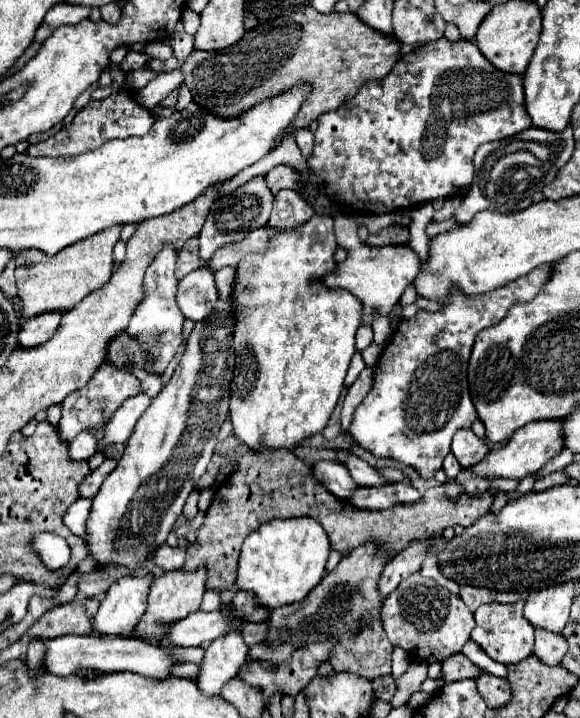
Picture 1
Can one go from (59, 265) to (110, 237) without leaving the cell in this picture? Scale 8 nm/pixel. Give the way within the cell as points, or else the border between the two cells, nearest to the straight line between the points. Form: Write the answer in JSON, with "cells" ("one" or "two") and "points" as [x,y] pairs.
{"cells":"one","points":[[90,262]]}

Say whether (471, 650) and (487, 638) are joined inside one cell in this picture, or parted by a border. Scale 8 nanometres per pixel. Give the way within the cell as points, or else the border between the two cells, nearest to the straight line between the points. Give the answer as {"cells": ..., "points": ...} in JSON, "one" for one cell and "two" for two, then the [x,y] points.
{"cells":"two","points":[[470,638],[473,641],[475,641],[476,644],[479,644],[480,648],[483,648],[483,651],[493,661],[496,661],[497,663],[506,666]]}

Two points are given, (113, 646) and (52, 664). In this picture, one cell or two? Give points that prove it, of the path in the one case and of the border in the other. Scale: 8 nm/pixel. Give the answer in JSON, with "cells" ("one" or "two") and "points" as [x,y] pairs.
{"cells":"one","points":[[81,649]]}

